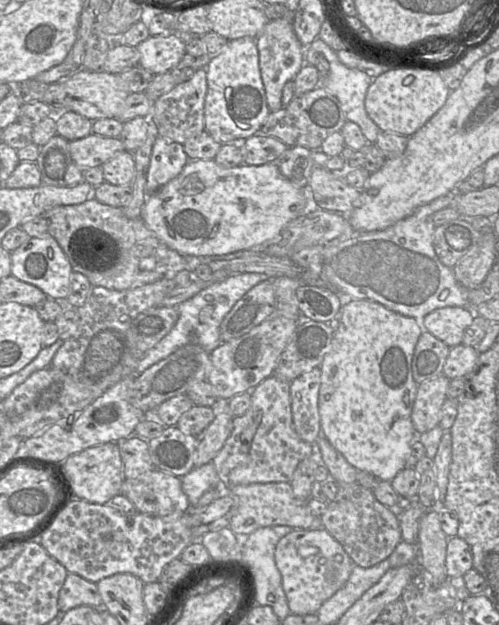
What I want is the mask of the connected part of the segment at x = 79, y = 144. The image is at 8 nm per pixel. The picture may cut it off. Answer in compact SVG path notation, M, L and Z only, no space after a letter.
M93 132L86 137L69 141L71 157L81 170L101 167L124 150L124 144L119 138L104 137Z

